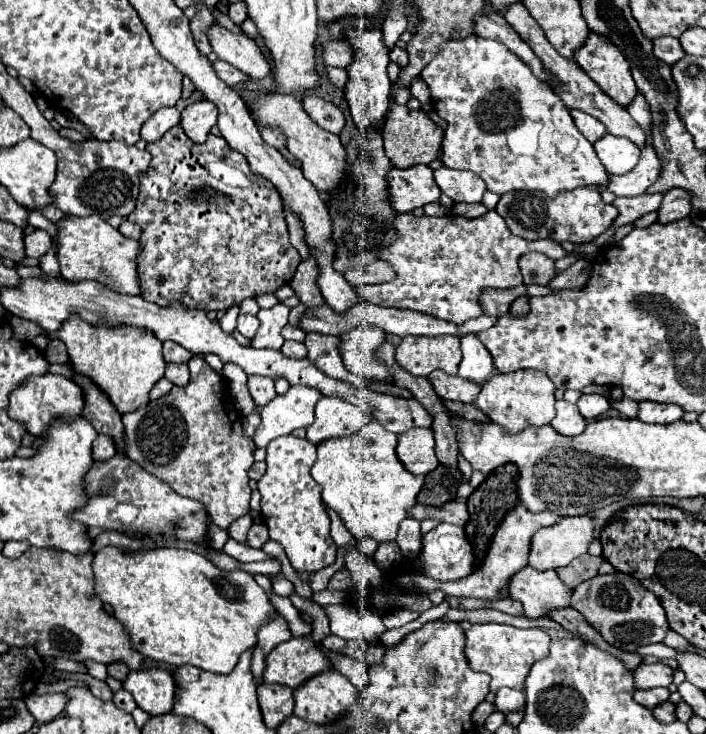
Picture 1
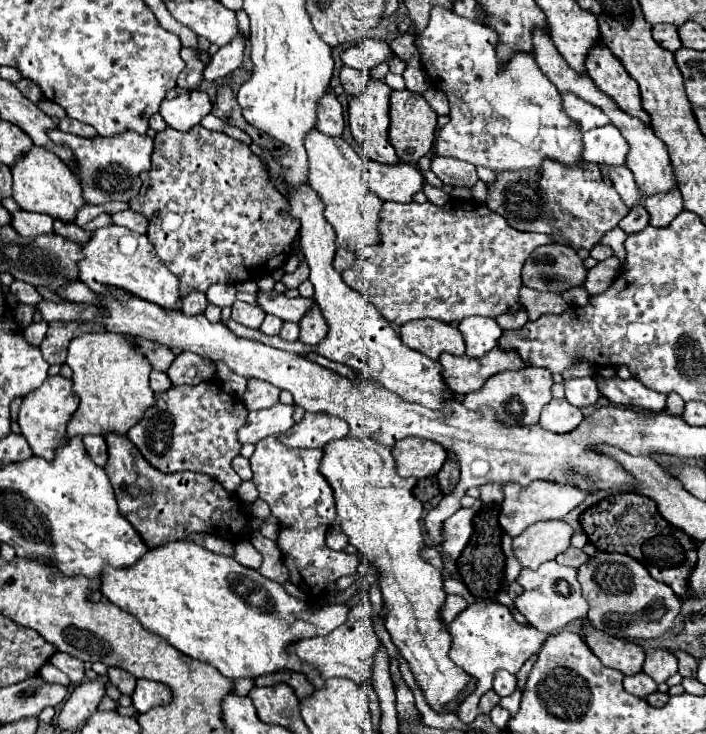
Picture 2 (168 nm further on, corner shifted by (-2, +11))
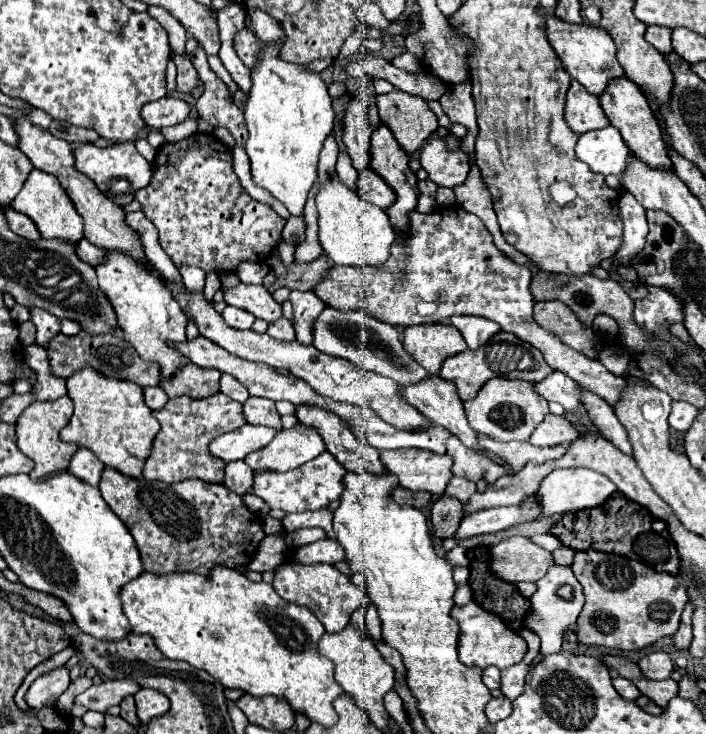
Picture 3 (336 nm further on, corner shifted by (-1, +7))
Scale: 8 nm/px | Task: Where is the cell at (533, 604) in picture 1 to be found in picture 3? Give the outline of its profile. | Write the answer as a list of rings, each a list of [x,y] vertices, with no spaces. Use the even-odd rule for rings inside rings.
[[[551,566],[547,570],[547,574],[537,580],[537,592],[531,596],[531,608],[535,608],[535,612],[531,612],[531,630],[541,638],[541,654],[555,654],[561,650],[561,642],[563,642],[563,632],[573,626],[581,614],[583,608],[583,590],[581,584],[577,582],[577,578],[573,576],[569,566]],[[569,586],[571,588],[571,596],[563,598],[561,590]]]

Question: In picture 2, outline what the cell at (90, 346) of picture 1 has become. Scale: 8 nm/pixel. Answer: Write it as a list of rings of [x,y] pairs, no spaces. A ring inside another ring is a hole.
[[[86,332],[76,336],[68,346],[66,364],[74,370],[74,392],[80,398],[78,412],[74,412],[66,428],[68,438],[76,434],[106,434],[110,430],[126,434],[128,428],[140,420],[144,410],[154,404],[154,392],[148,380],[152,364],[146,354],[132,344],[128,334]]]

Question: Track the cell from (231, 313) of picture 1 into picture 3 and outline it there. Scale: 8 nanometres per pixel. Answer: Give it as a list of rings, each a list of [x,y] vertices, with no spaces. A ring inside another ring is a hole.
[[[181,264],[177,266],[179,272],[181,272],[181,278],[183,278],[183,284],[191,290],[203,290],[205,288],[205,272],[201,272],[201,268],[195,268],[195,266],[187,266],[187,264]]]

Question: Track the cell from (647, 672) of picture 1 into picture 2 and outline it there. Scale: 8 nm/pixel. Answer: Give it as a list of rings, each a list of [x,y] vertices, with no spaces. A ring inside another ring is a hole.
[[[648,650],[642,672],[652,676],[658,684],[666,682],[670,676],[678,672],[678,660],[666,650]]]

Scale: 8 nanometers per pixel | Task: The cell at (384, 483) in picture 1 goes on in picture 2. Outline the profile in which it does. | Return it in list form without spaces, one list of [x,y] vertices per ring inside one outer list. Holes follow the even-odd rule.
[[[346,436],[332,440],[322,450],[320,474],[334,490],[340,526],[348,534],[350,544],[360,550],[362,560],[376,566],[380,572],[378,580],[384,606],[390,610],[386,630],[390,632],[394,646],[410,664],[430,708],[448,712],[446,704],[460,696],[470,678],[460,666],[452,664],[448,656],[452,638],[438,616],[438,610],[446,600],[442,574],[420,556],[420,550],[424,548],[420,528],[422,502],[412,492],[418,480],[398,476],[392,448],[378,444],[376,440]]]

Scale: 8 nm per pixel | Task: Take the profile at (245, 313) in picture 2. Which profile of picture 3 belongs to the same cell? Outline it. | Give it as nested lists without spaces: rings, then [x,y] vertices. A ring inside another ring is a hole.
[[[227,306],[221,316],[227,326],[237,328],[237,330],[249,330],[251,324],[255,322],[255,318],[249,312],[243,312],[241,308],[235,308],[235,306]]]

